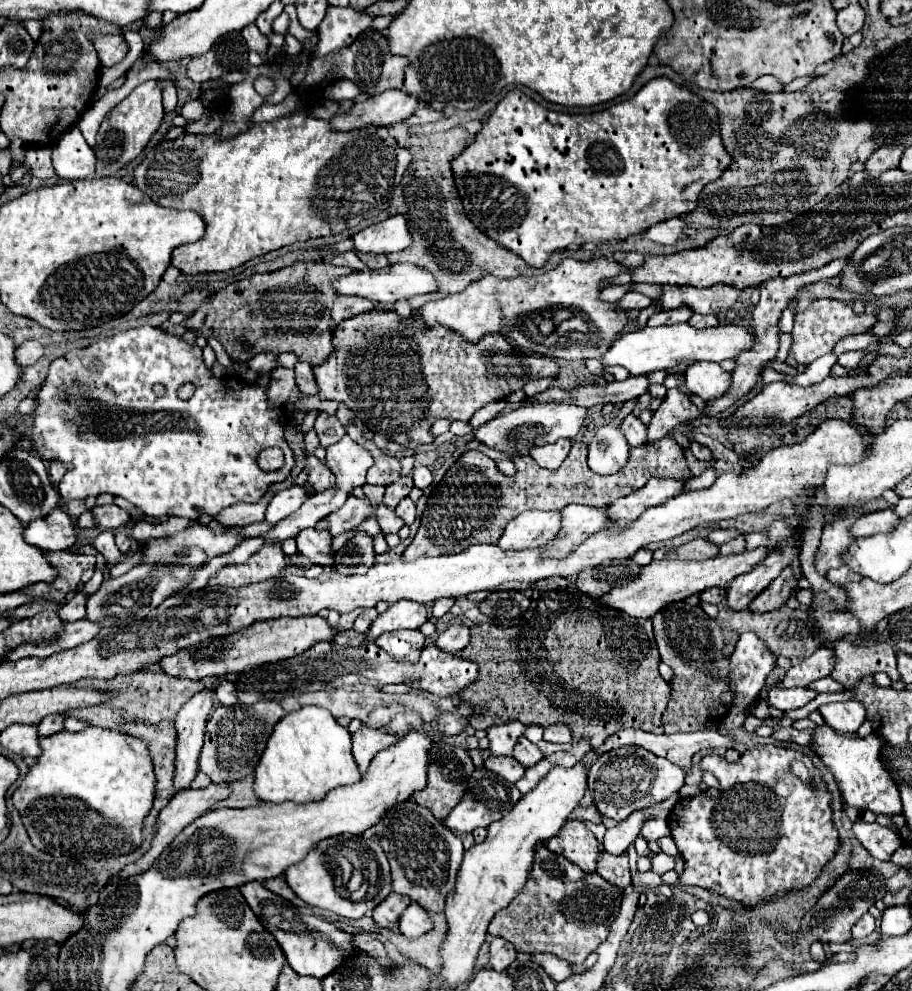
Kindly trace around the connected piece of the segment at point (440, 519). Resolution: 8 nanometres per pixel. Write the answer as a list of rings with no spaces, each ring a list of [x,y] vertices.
[[[668,436],[660,442],[632,448],[626,466],[612,476],[600,476],[588,468],[584,442],[576,442],[572,446],[568,458],[558,470],[546,470],[538,466],[528,454],[514,456],[512,462],[516,466],[516,476],[508,478],[498,472],[494,460],[490,460],[480,450],[464,452],[444,474],[440,484],[434,486],[434,494],[428,498],[426,510],[422,514],[422,526],[412,544],[406,548],[404,560],[456,554],[472,544],[496,544],[502,536],[504,526],[526,510],[562,510],[568,504],[604,508],[610,506],[616,498],[628,496],[634,490],[642,488],[652,476],[674,480],[692,478],[692,472],[688,470],[684,458],[684,450]]]

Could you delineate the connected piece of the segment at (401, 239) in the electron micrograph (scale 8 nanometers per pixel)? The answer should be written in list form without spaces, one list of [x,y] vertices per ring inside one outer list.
[[[402,214],[390,216],[384,222],[364,228],[354,236],[356,250],[360,252],[374,252],[374,254],[388,254],[388,252],[402,252],[412,244],[412,234],[408,230],[408,222]]]

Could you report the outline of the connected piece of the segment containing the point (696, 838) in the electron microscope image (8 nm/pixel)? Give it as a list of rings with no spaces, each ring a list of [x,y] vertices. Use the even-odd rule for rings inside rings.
[[[758,744],[746,750],[734,764],[726,762],[720,756],[704,756],[698,766],[700,770],[708,770],[718,776],[722,790],[708,788],[706,792],[700,792],[694,798],[682,798],[676,802],[674,814],[668,814],[672,838],[686,862],[684,874],[680,876],[682,884],[694,884],[712,890],[728,900],[752,908],[784,892],[808,888],[838,852],[840,834],[838,828],[832,824],[832,798],[826,782],[822,780],[822,774],[806,754],[794,748]],[[794,760],[802,760],[808,766],[816,788],[810,788],[790,772],[790,764]]]

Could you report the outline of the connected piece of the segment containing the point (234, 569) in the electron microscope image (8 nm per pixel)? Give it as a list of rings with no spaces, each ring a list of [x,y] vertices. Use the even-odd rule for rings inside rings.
[[[264,542],[264,546],[244,564],[226,564],[209,581],[210,586],[246,586],[264,582],[280,574],[288,566],[288,556],[282,552],[282,542]]]

